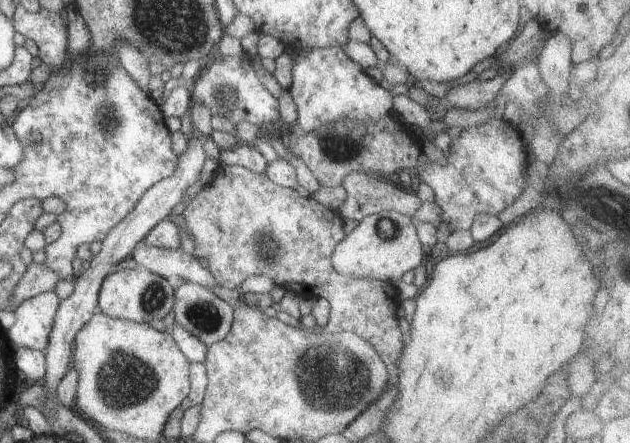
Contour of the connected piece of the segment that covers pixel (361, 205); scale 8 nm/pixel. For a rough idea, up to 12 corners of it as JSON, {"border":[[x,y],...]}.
{"border":[[360,172],[345,175],[337,211],[360,222],[380,210],[414,218],[423,202]]}

